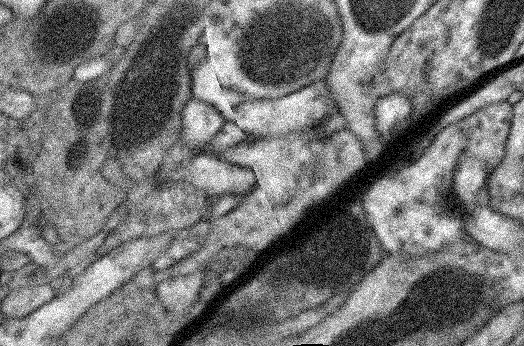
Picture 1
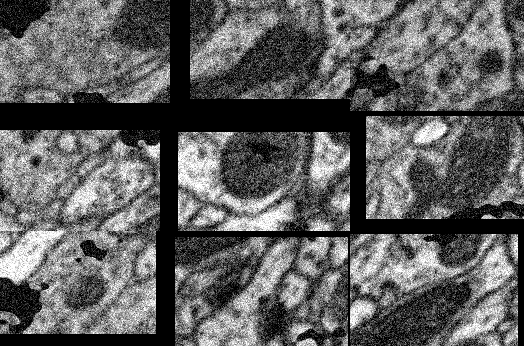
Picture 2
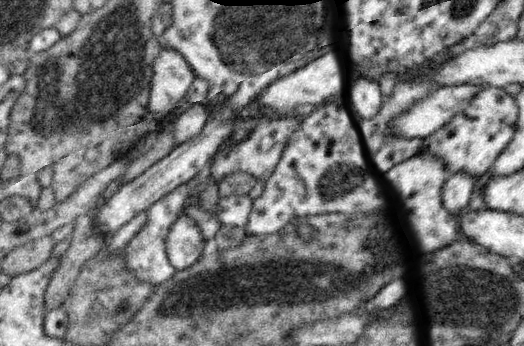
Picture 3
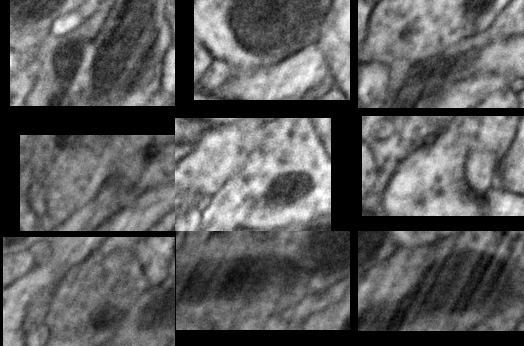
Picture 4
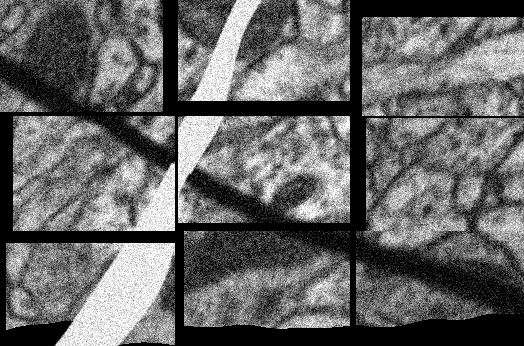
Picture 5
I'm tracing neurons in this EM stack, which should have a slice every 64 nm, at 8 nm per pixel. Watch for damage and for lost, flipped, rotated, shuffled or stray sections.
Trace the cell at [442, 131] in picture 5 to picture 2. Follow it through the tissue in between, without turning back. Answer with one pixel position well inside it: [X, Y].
[312, 260]

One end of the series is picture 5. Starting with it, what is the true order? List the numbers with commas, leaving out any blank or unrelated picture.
5, 3, 4, 1, 2

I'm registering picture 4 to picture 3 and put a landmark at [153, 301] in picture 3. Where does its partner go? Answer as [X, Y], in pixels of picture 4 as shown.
[129, 316]

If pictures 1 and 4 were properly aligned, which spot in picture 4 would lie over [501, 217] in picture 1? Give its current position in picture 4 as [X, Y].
[512, 197]

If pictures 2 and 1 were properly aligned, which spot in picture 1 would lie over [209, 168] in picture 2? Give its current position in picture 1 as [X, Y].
[232, 51]

